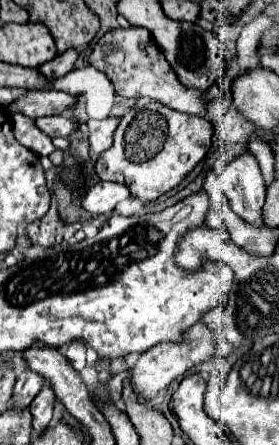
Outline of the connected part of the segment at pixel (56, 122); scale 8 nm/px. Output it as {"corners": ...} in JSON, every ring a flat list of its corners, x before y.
{"corners":[[63,115,39,117,39,119,35,119,35,123,49,137,69,137,69,133,73,133,79,127,79,123,75,119,63,117]]}

